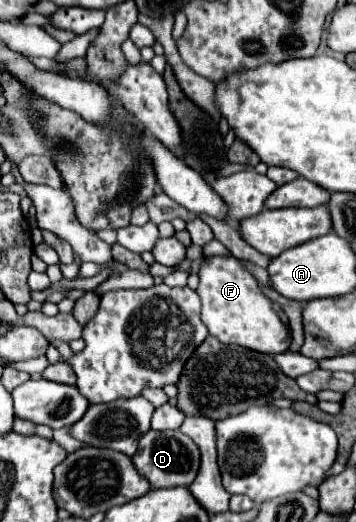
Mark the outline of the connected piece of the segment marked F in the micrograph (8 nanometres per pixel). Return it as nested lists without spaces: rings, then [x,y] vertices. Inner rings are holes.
[[[212,256],[202,262],[198,294],[202,298],[202,322],[224,344],[238,344],[256,352],[280,354],[290,346],[288,320],[280,308],[258,288],[256,278],[232,256]]]

